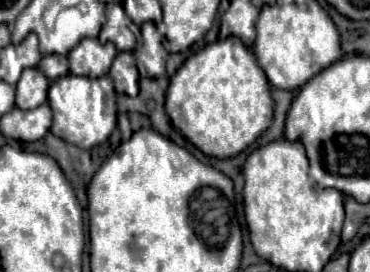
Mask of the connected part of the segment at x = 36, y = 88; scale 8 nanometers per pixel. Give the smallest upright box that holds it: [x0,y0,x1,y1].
[16,69,50,109]

